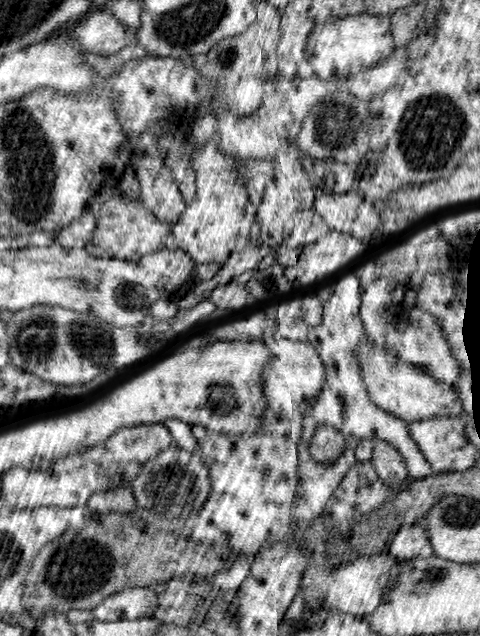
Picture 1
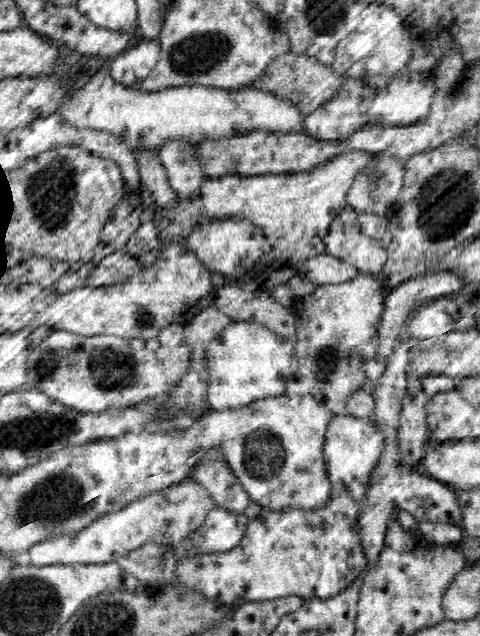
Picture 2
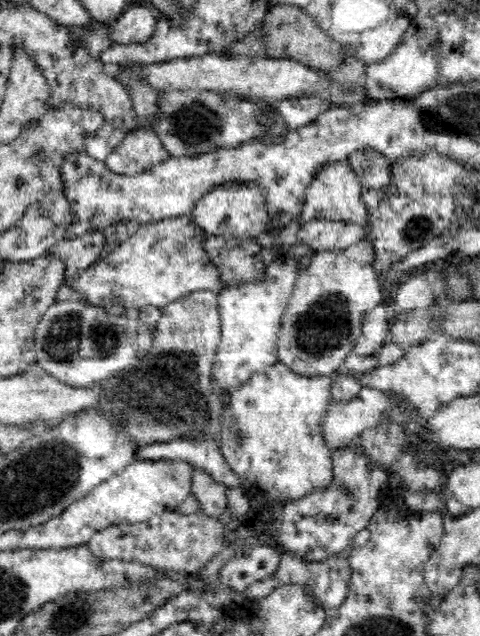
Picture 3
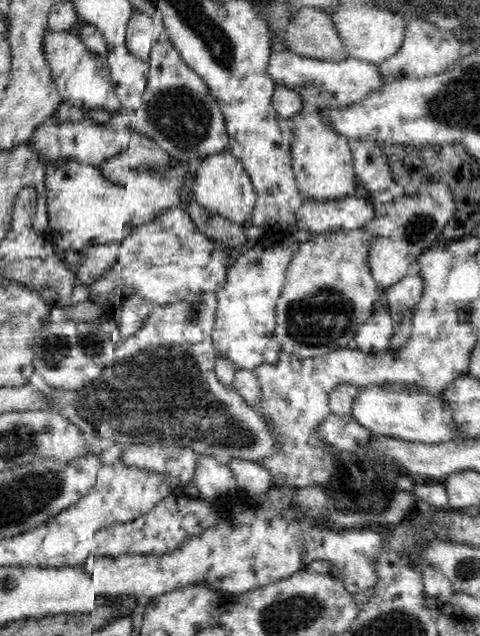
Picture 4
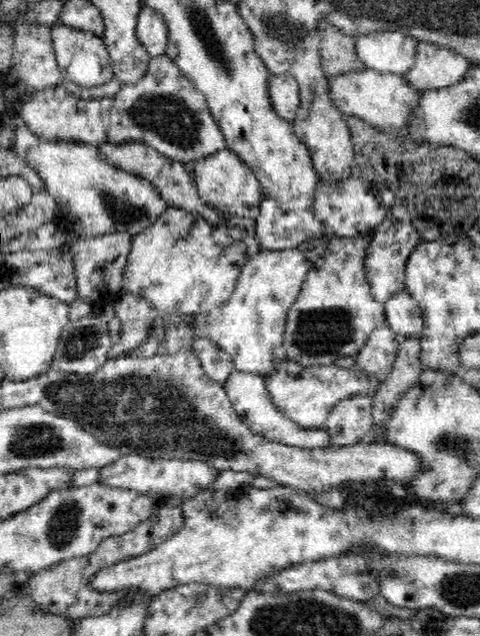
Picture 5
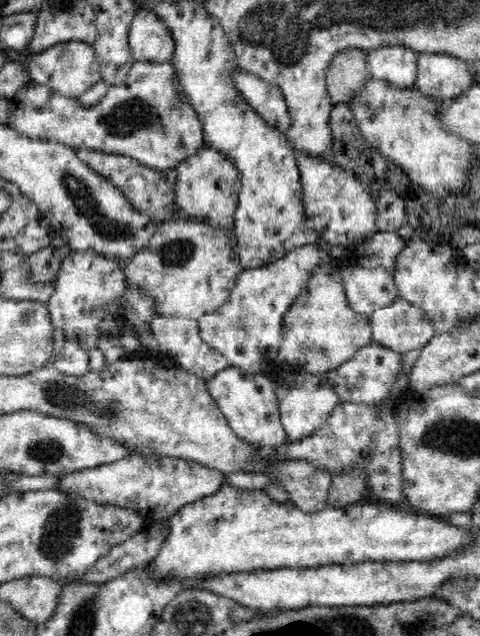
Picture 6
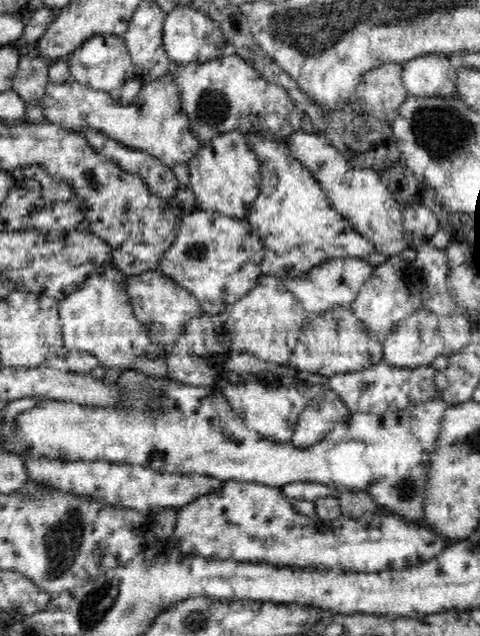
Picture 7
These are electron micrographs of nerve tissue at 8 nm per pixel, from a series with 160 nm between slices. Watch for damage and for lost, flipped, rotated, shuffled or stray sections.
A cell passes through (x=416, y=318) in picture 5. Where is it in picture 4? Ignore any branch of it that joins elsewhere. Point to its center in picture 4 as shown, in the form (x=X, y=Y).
(x=402, y=298)

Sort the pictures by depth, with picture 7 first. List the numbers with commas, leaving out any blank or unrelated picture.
7, 6, 5, 4, 3, 2, 1

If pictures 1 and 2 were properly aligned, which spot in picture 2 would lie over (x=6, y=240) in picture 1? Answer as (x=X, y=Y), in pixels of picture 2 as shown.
(x=29, y=275)

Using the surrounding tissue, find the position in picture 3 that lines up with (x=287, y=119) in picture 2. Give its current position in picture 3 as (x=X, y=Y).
(x=277, y=82)

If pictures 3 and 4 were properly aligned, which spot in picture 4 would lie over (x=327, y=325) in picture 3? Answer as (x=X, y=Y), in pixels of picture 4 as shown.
(x=324, y=312)

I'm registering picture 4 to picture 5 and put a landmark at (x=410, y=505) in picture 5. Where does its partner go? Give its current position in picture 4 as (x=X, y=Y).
(x=405, y=497)

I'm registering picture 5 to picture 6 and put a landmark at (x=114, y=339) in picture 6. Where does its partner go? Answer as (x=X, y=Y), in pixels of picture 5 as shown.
(x=119, y=337)

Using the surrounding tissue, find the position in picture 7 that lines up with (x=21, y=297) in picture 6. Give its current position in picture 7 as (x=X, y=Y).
(x=42, y=290)

